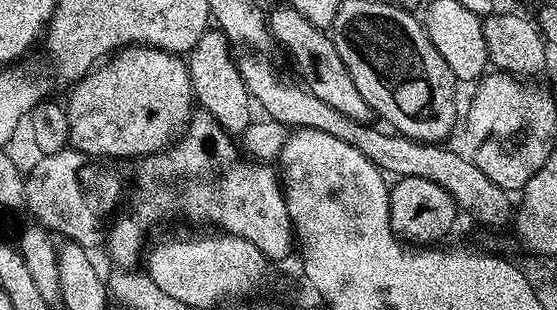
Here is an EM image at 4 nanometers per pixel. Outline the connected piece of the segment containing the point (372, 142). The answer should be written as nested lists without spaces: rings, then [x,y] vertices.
[[[246,54],[238,60],[238,69],[244,78],[244,86],[250,92],[250,99],[255,105],[263,108],[265,115],[278,124],[285,124],[287,129],[297,130],[311,128],[324,134],[332,134],[332,138],[340,138],[340,142],[348,142],[355,150],[360,150],[364,158],[368,158],[383,173],[401,178],[403,176],[419,176],[444,186],[448,194],[452,194],[459,209],[466,212],[478,224],[486,228],[502,228],[512,220],[512,196],[505,192],[480,166],[476,166],[469,155],[453,152],[442,144],[420,144],[417,140],[409,140],[407,136],[399,136],[393,131],[381,132],[378,128],[370,128],[366,124],[356,123],[352,118],[340,114],[340,110],[332,110],[332,106],[320,102],[316,94],[312,94],[297,79],[289,80],[278,73],[278,68],[266,57],[266,54]]]

